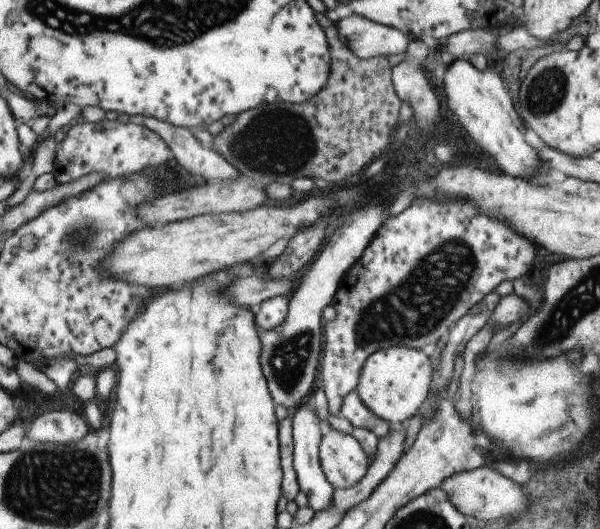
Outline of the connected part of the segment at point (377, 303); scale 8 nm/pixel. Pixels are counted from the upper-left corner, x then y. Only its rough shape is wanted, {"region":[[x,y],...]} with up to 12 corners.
{"region":[[462,198],[387,218],[338,285],[330,413],[375,352],[443,344],[531,243]]}

